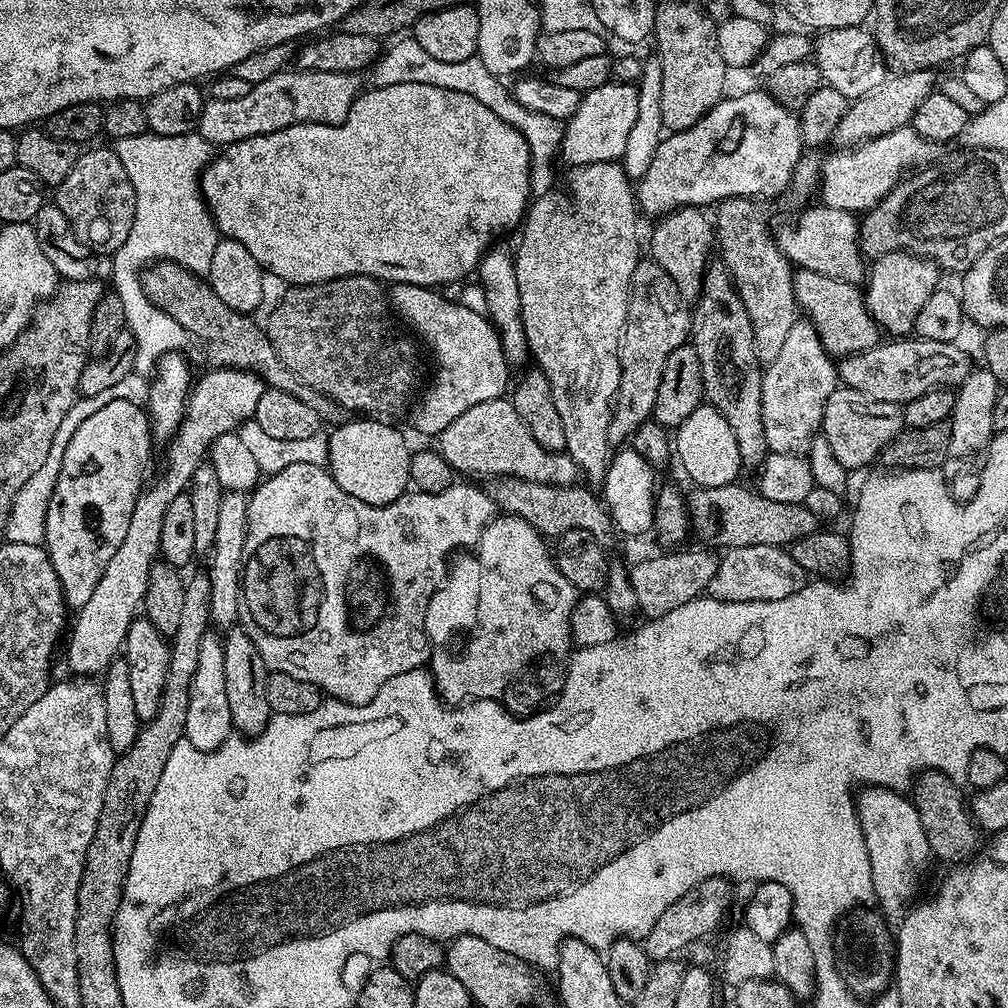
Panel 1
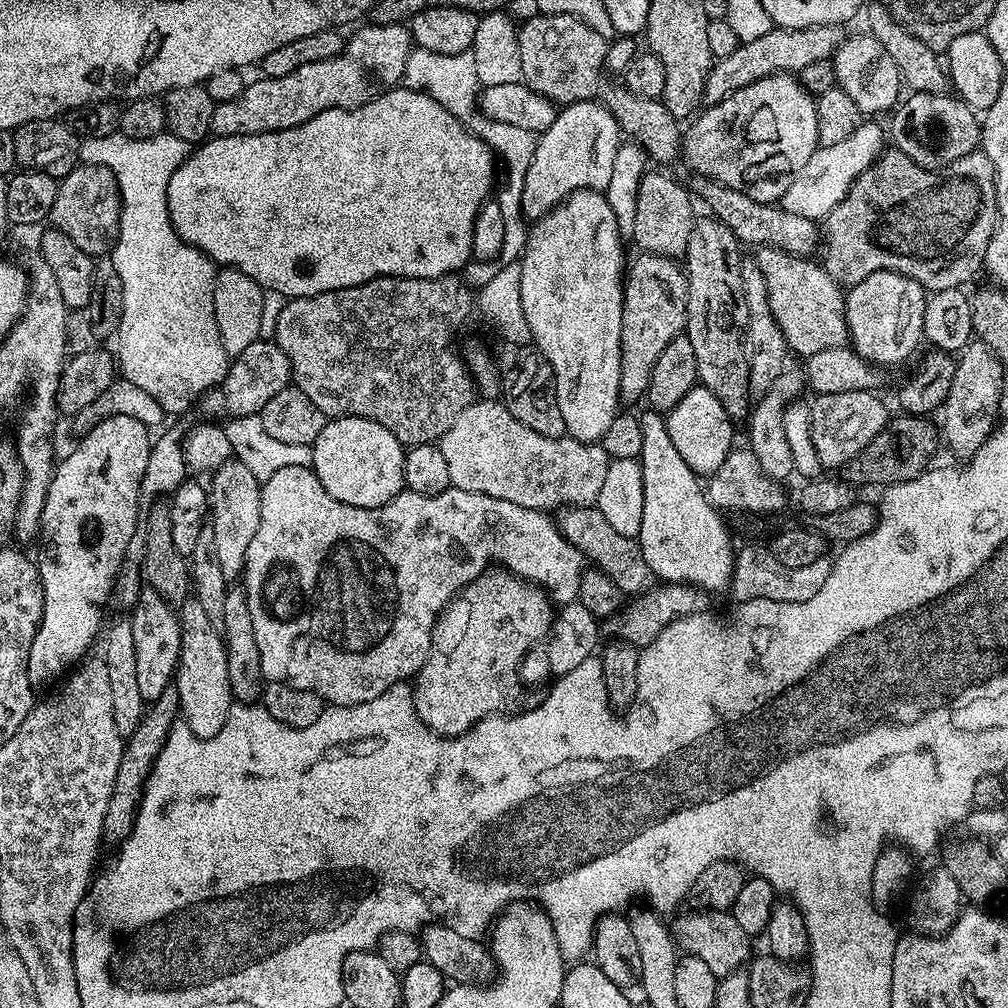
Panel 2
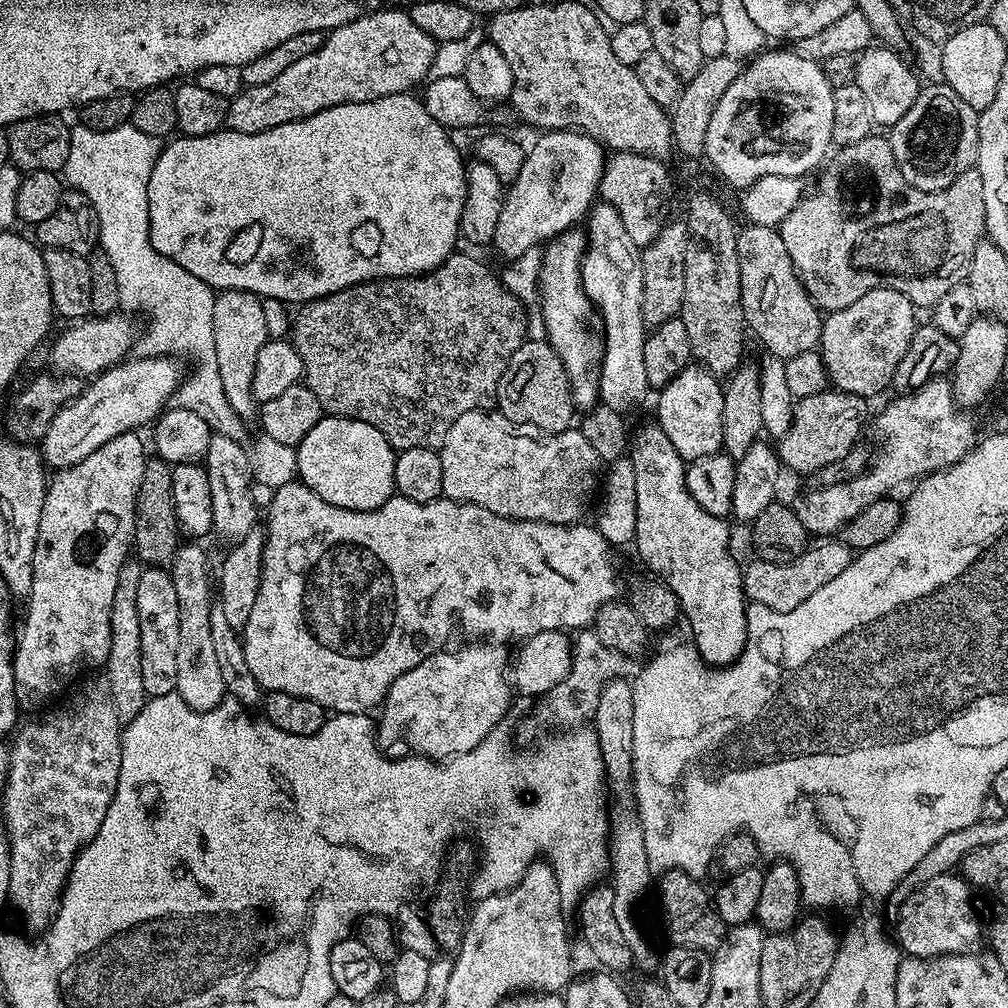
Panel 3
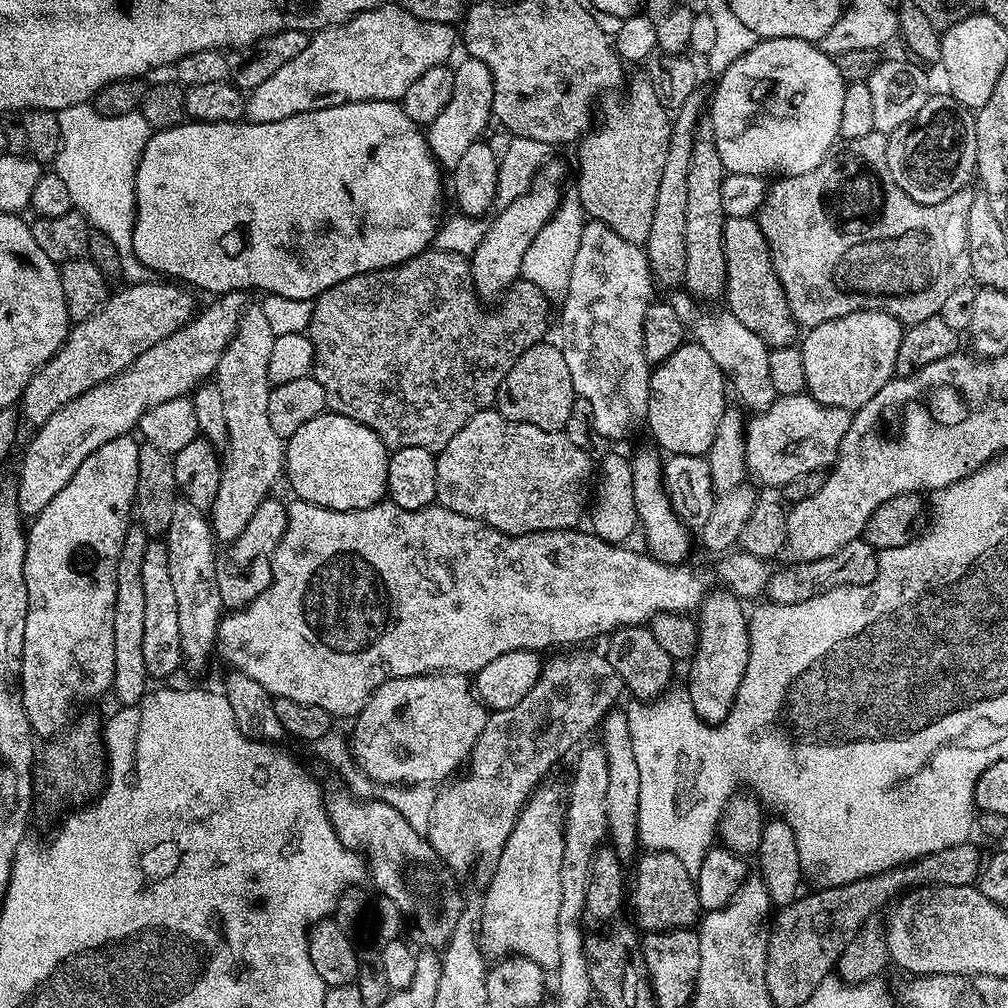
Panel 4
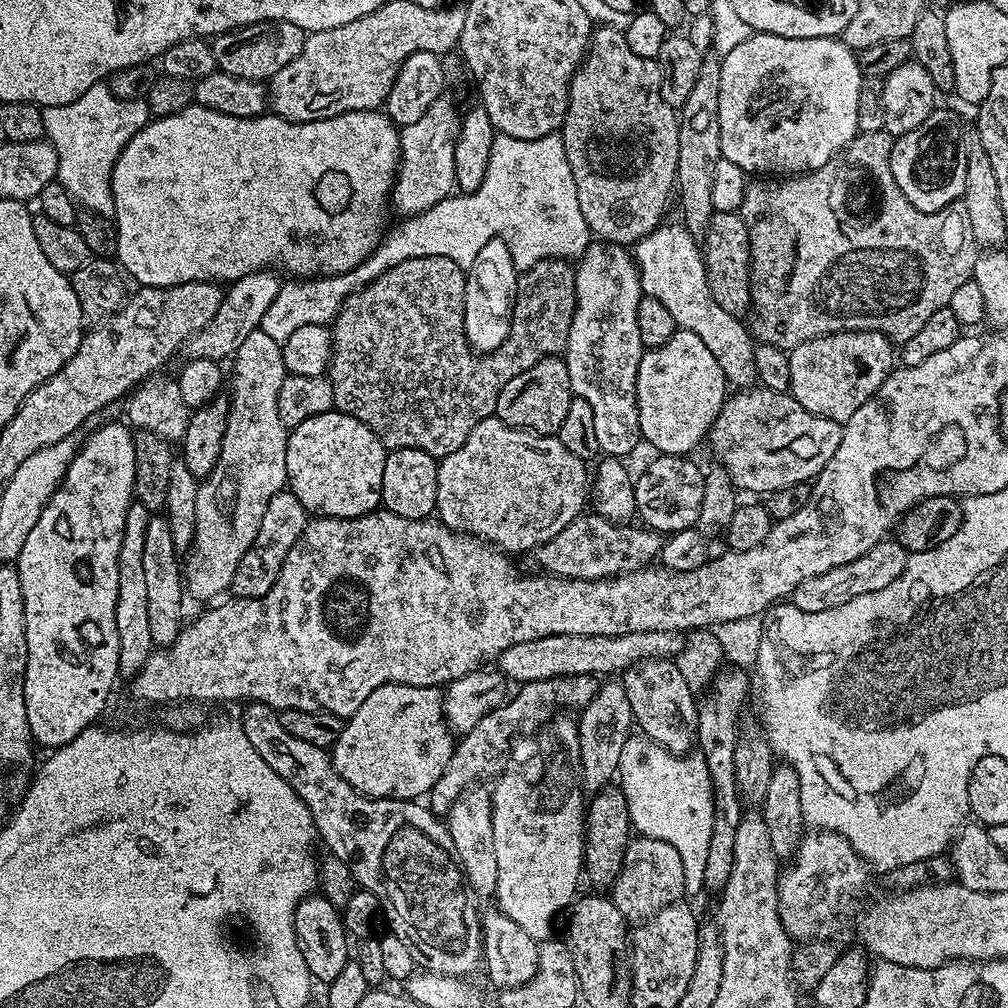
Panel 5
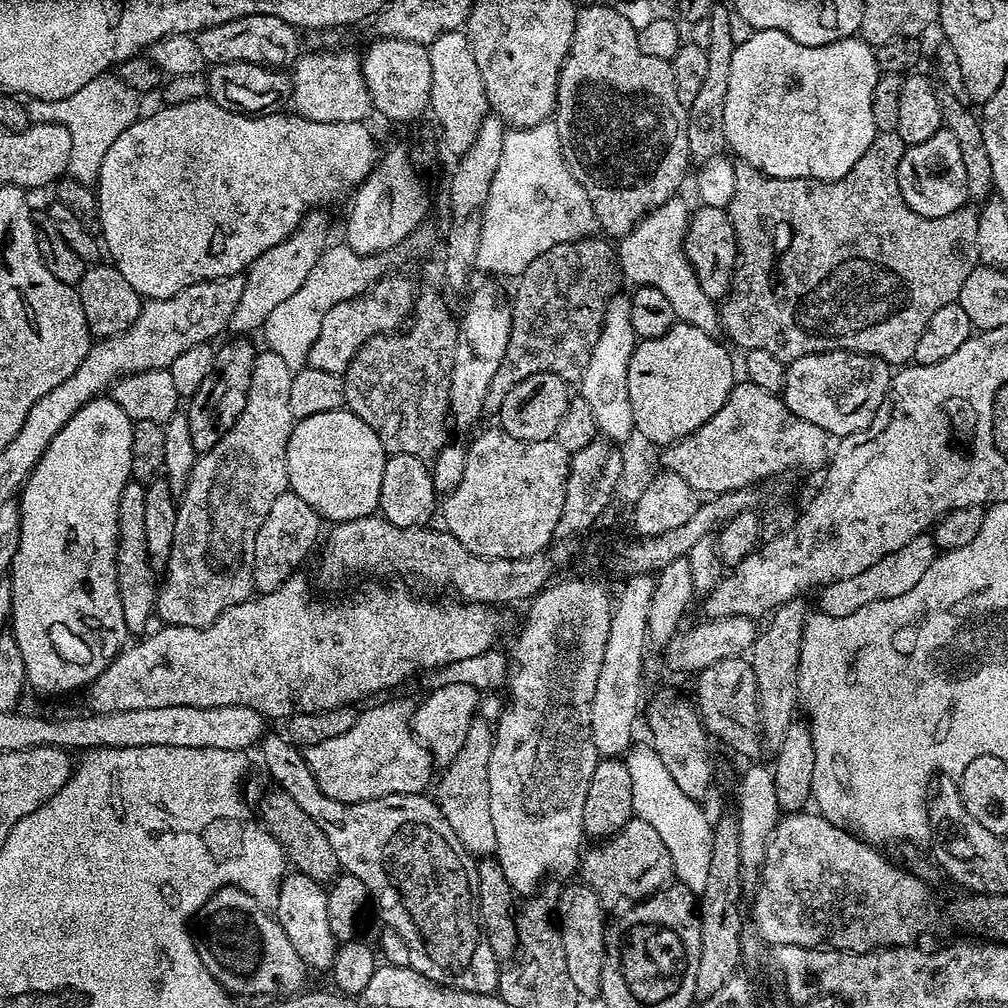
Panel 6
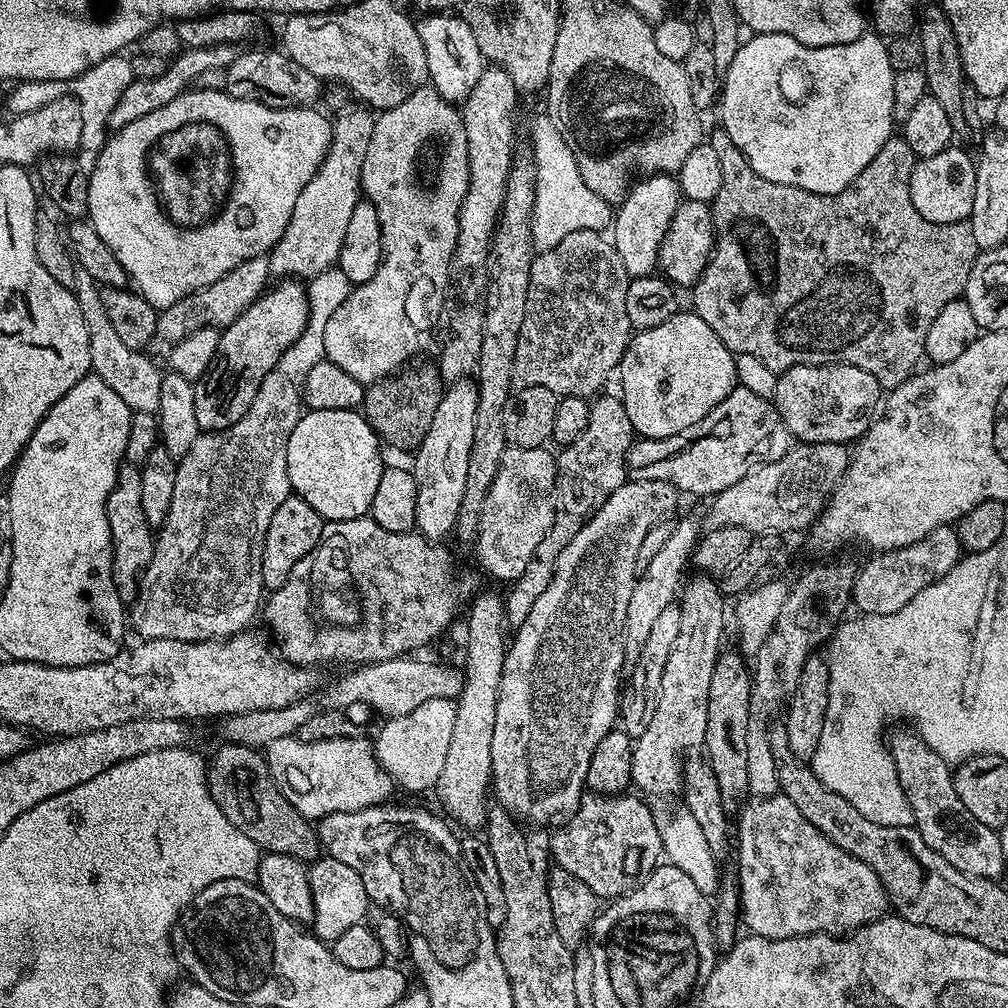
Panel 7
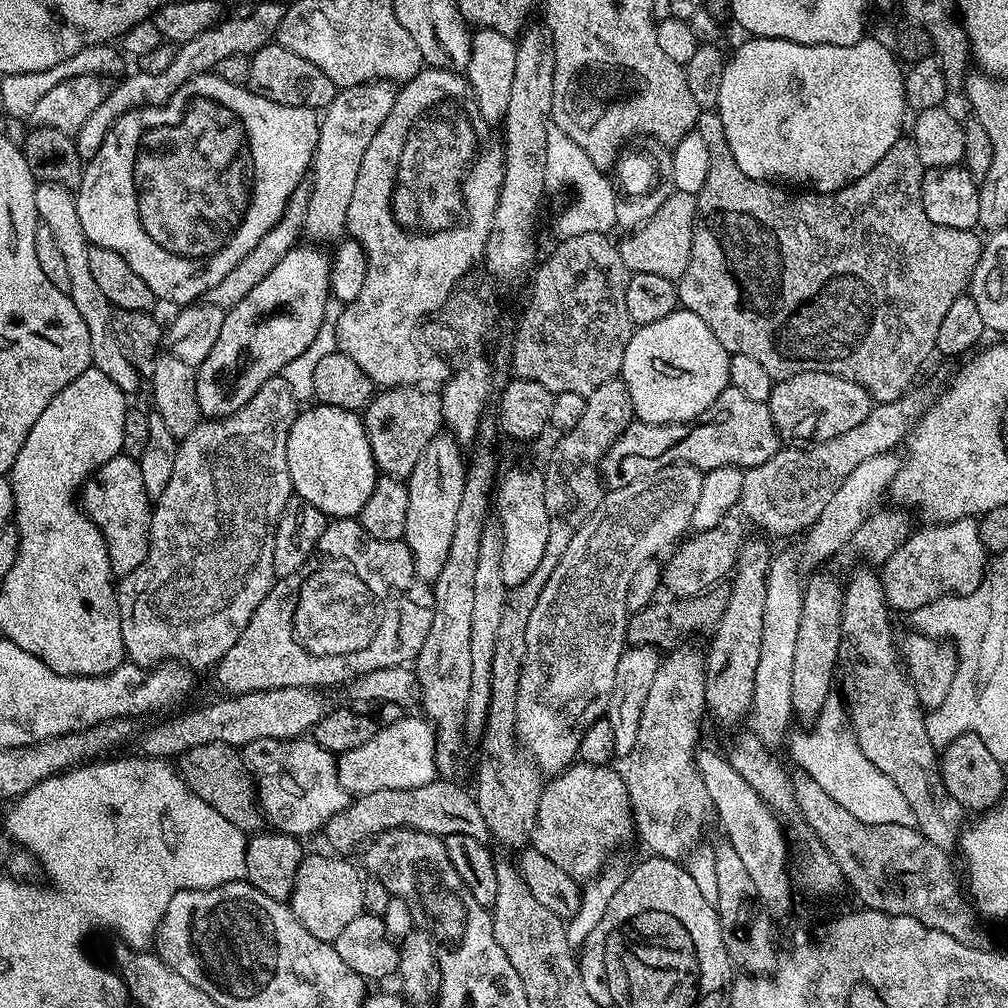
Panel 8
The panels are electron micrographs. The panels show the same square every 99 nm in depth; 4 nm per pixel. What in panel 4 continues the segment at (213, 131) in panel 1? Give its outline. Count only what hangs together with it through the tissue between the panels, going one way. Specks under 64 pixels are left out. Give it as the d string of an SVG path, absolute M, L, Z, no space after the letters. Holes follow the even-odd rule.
M381 3L379 8L351 16L345 24L321 28L298 58L286 62L262 86L247 93L244 115L251 123L261 124L350 102L403 101L415 79L422 78L426 70L449 63L456 44L458 48L458 32L453 25L422 22L399 3Z

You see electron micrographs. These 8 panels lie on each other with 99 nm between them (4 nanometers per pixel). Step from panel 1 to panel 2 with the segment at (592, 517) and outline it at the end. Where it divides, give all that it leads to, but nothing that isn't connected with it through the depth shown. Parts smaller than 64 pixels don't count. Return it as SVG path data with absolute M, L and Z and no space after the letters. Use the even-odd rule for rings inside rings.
M595 506L562 508L555 513L554 519L566 542L570 542L581 556L591 561L602 574L606 574L606 578L610 578L610 582L614 582L614 586L618 586L625 597L635 598L653 587L654 577L650 566L646 566L646 558L642 558L639 543L633 537L623 536L618 534L618 530L613 530L610 522L602 518Z

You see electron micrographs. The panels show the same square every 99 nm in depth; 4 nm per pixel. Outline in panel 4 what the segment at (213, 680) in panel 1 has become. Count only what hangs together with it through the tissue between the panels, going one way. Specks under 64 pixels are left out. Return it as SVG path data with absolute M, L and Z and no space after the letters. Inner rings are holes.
M183 498L177 499L174 519L162 539L170 558L170 579L178 605L178 635L182 637L184 664L190 671L200 672L207 666L208 659L213 659L218 626L226 612L216 573L218 541L209 517Z

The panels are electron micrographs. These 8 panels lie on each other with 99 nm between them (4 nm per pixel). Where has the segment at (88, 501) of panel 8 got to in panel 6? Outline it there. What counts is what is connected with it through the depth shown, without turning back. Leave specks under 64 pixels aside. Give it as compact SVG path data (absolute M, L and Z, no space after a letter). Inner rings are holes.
M129 482L118 498L116 581L118 582L118 598L122 602L122 618L126 618L126 626L132 634L143 633L149 627L147 626L148 619L153 619L156 611L158 591L158 578L152 571L150 558L146 552L145 503L146 487L140 482Z

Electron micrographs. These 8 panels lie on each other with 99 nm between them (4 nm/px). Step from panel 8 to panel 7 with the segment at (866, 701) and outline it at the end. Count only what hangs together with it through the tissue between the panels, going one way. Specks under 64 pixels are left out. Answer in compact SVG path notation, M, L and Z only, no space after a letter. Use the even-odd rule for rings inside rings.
M907 731L894 733L892 740L890 736L890 751L898 780L912 811L914 827L921 832L923 841L930 849L942 854L955 869L978 878L999 881L1004 872L1004 844L1000 841L1001 833L990 826L982 826L982 822L978 822L978 818L974 818L974 814L970 814L966 806L962 806L962 798L958 798L954 772L949 761L942 759L935 748L926 746L926 742L915 731Z

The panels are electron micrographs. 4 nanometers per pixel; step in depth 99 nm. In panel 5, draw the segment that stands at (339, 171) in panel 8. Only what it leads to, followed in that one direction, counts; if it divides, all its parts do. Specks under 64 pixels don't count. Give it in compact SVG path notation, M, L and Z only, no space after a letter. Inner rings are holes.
M272 270L251 272L246 274L246 278L231 281L227 285L222 306L218 306L218 314L214 314L214 318L210 318L210 322L205 328L198 330L198 334L194 334L184 343L183 355L189 360L206 358L217 362L224 362L235 356L238 346L242 346L244 339L251 332L259 329L262 314L266 314L270 302L274 302L274 298L278 298L281 283L281 277Z

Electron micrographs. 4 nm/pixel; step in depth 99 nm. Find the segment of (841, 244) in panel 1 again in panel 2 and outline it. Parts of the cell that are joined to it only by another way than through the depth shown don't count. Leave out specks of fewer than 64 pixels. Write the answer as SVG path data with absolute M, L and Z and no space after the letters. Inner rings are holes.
M707 178L693 179L693 184L690 184L691 191L697 197L701 196L702 199L708 203L708 208L715 219L721 220L722 223L736 235L737 240L741 245L748 246L767 246L770 248L781 248L783 252L789 252L791 256L802 256L805 258L813 255L812 251L817 251L818 248L818 224L817 221L810 218L802 218L802 214L790 214L783 206L776 204L760 204L754 198L750 198L746 194L742 194L733 188L726 188L723 184L716 183L715 180Z

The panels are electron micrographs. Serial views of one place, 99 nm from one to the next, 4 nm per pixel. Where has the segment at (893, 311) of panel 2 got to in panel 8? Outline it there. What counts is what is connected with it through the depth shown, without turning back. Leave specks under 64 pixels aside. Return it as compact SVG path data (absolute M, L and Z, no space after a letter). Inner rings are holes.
M803 372L775 381L767 406L781 441L792 446L807 446L817 440L838 438L838 434L846 434L846 430L858 426L858 422L871 414L874 401L858 382L825 372Z

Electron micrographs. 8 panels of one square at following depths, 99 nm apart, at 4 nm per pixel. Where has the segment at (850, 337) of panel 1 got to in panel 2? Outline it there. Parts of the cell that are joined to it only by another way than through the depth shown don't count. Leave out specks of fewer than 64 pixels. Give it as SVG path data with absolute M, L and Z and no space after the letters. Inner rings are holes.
M760 246L755 249L754 263L762 274L768 291L772 317L782 330L789 349L801 358L818 354L818 350L842 348L849 343L844 317L841 285L815 259L791 256L781 248Z

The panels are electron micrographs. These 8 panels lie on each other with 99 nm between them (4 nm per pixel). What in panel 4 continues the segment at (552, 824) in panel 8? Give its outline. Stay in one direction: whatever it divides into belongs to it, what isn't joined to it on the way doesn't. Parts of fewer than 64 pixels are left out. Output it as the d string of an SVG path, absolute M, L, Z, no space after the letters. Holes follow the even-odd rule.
M648 850L643 854L644 857L640 856L635 861L636 877L630 880L630 908L632 904L637 920L635 923L645 933L667 932L669 928L692 928L702 916L702 902L698 898L693 873L682 866L682 858L669 852Z

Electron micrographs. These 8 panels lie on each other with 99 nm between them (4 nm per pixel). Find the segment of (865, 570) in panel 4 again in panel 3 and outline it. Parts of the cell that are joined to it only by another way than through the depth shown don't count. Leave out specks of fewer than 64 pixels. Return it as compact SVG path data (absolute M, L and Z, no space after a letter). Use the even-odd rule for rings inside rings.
M828 538L823 542L813 543L802 555L785 564L752 558L743 569L744 595L751 603L761 604L770 610L789 612L794 610L794 606L802 606L802 602L810 598L810 594L822 590L826 582L838 578L838 574L842 574L842 570L850 566L853 555L853 549L846 547L840 539Z

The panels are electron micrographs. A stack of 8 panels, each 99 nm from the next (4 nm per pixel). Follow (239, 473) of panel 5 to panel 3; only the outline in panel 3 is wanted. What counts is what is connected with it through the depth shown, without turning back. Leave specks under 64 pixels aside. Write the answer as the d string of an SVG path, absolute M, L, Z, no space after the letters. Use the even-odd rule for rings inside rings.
M223 289L214 302L214 350L217 352L218 369L222 376L226 402L241 418L255 417L258 402L252 393L254 386L254 362L258 362L258 350L270 338L268 316L264 313L265 301L246 290Z

